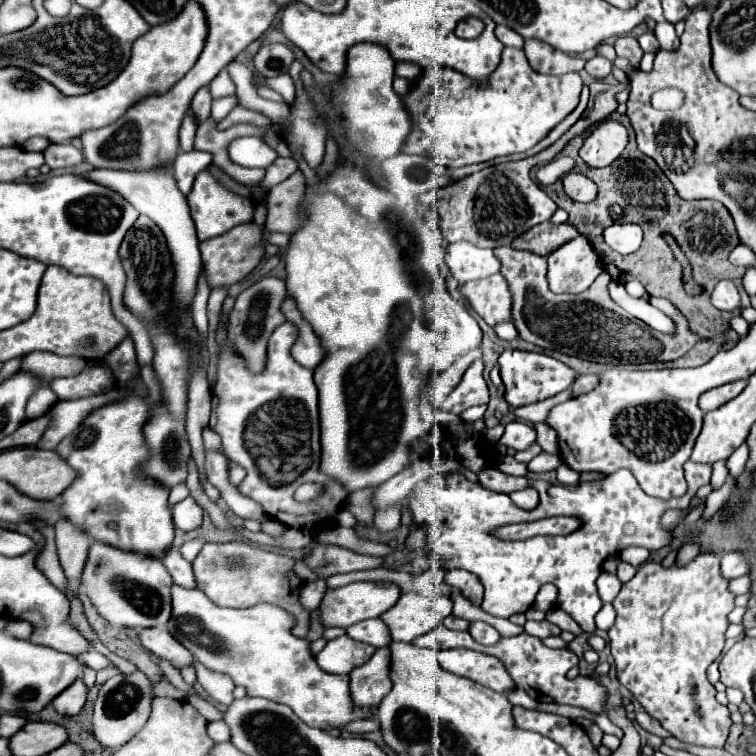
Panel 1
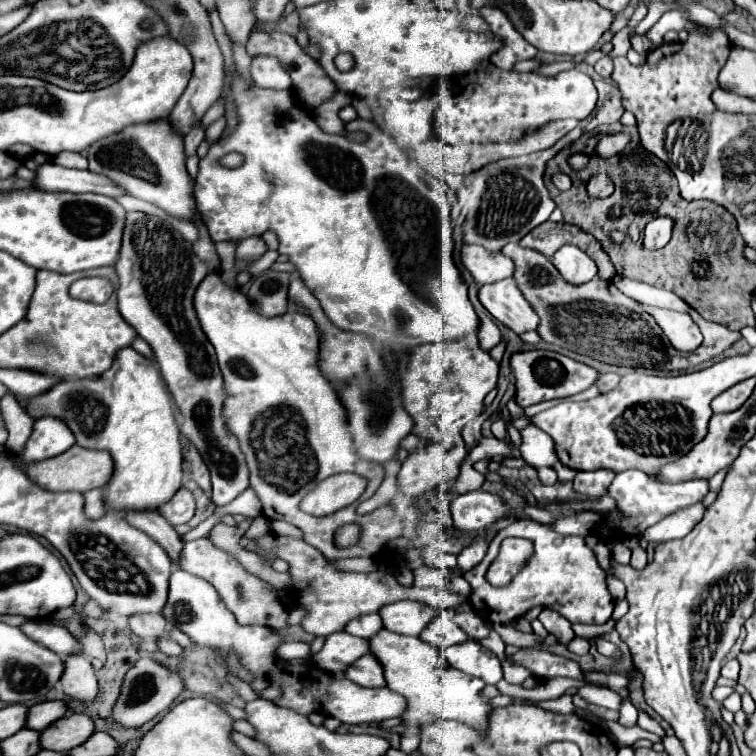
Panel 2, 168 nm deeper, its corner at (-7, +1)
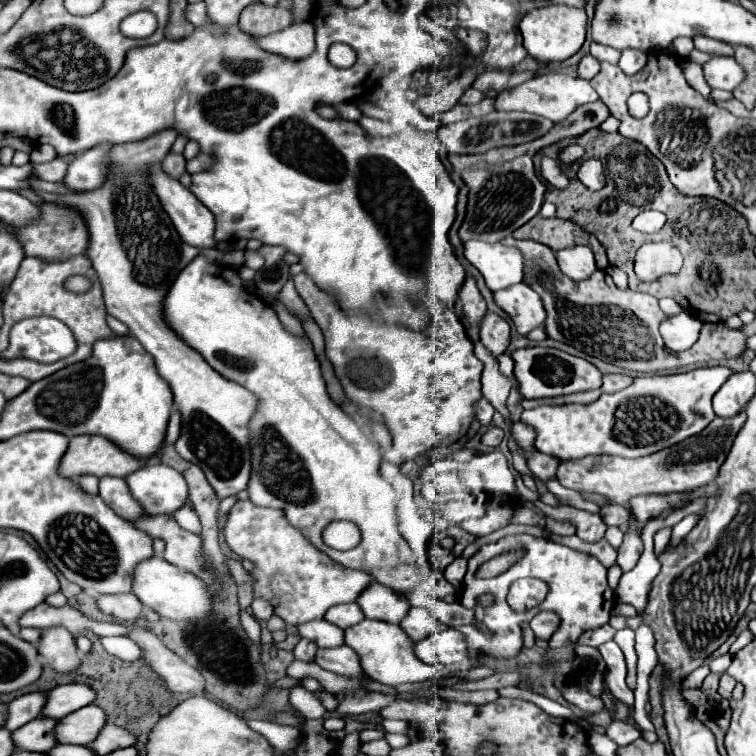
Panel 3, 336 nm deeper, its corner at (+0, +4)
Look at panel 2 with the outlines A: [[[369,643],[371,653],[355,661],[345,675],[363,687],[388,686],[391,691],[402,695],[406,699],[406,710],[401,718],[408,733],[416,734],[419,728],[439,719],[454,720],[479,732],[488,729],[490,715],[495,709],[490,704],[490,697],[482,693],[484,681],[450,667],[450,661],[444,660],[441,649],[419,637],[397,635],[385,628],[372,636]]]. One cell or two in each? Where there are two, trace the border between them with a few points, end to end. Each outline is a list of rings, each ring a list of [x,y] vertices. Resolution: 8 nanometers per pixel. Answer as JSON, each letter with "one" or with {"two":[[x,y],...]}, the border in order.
{"A":{"two":[[370,653],[380,663],[386,685]]}}

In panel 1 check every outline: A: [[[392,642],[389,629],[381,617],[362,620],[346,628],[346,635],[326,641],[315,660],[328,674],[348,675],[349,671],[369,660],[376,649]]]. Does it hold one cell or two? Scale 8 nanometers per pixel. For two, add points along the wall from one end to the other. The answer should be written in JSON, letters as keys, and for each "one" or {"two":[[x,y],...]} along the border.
{"A":{"two":[[346,636],[368,643],[375,649]]}}

